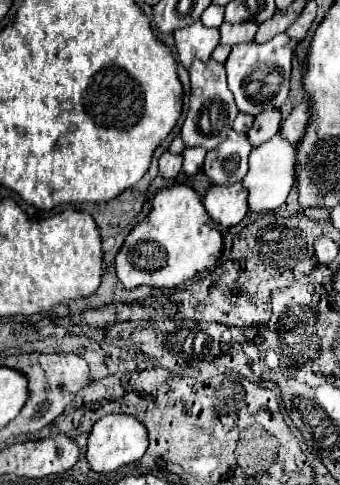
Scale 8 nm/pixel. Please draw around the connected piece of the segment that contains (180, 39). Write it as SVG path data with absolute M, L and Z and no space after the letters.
M196 21L194 25L182 27L174 33L176 39L176 51L182 65L188 69L194 59L208 61L214 47L218 45L220 33L214 27L204 27L202 21Z

